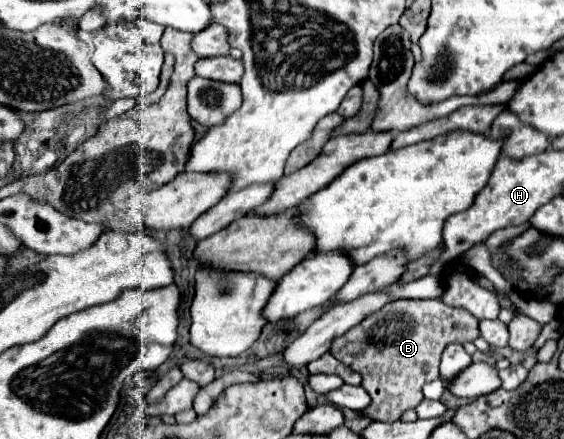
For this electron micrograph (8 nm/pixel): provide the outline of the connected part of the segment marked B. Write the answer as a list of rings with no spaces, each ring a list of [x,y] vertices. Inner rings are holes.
[[[434,298],[434,300],[396,300],[396,302],[388,302],[388,306],[376,310],[376,314],[370,314],[368,318],[364,318],[364,322],[356,324],[344,336],[336,338],[336,342],[332,342],[330,352],[334,358],[338,358],[342,364],[346,364],[348,368],[356,370],[362,376],[362,388],[372,398],[370,406],[360,410],[358,414],[366,416],[370,420],[394,422],[402,416],[404,410],[416,408],[418,402],[424,398],[422,386],[426,382],[432,382],[438,378],[438,366],[440,366],[440,356],[442,356],[444,348],[452,342],[456,342],[456,344],[474,342],[478,336],[480,336],[478,334],[478,320],[462,308],[446,306],[440,298]]]

